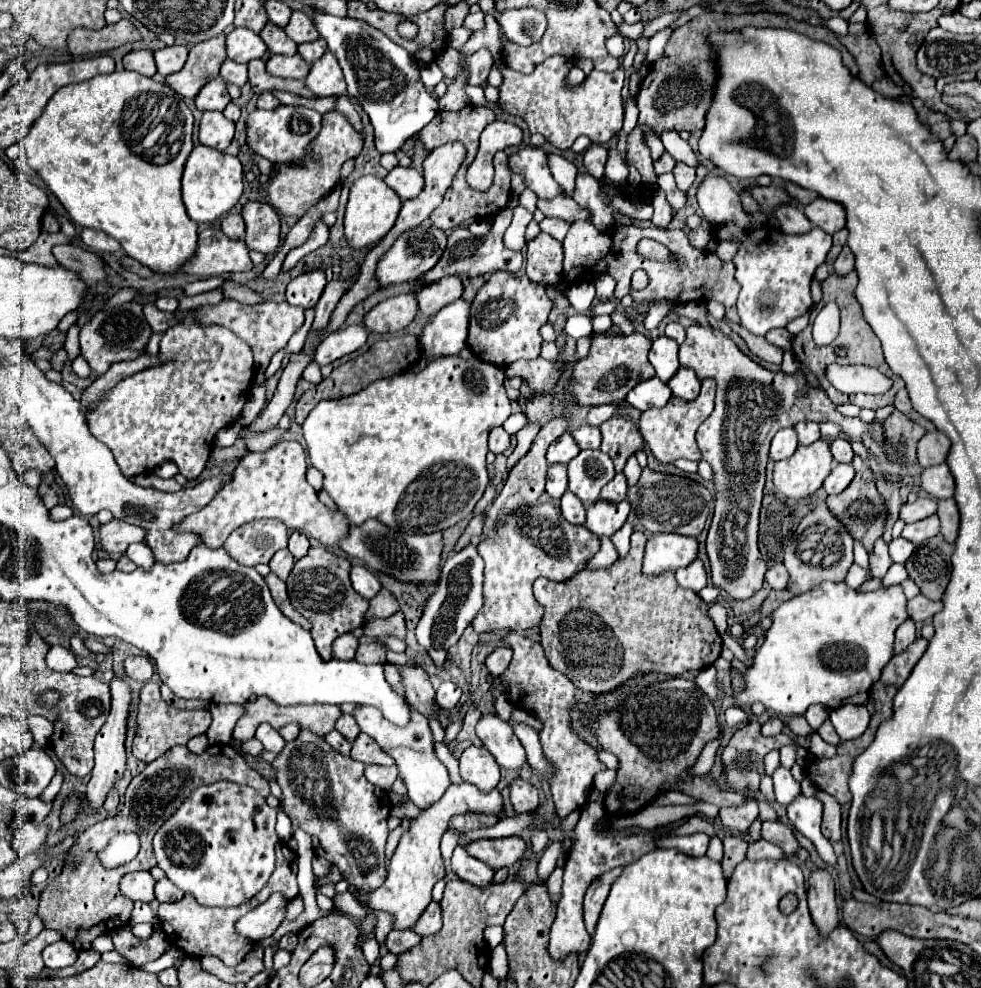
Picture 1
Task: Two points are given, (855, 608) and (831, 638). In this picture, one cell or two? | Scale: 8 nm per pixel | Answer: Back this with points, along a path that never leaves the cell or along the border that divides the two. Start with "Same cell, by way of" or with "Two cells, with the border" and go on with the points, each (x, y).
Same cell, by way of (846, 621)

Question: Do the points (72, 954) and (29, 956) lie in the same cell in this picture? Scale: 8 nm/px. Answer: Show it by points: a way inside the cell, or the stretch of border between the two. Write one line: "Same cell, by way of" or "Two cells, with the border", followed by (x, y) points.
Two cells, with the border (47, 967), (41, 957), (42, 950), (46, 946), (62, 939)

